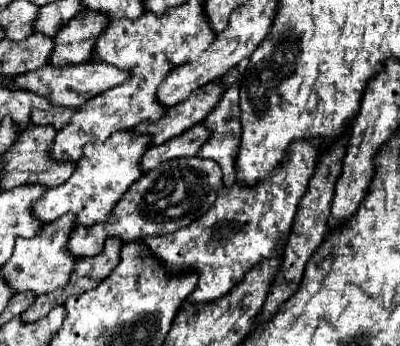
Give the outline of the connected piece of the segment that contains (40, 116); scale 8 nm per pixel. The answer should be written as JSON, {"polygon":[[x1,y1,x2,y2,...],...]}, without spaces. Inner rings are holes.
{"polygon":[[55,106,55,108,51,108,51,110,31,110,31,122,35,124,35,126,39,126,39,124,51,124,51,126,55,126,55,130,59,132,67,122,69,122,69,118,71,118,71,114,73,114,75,110,71,110,71,108,63,108,63,106]]}

